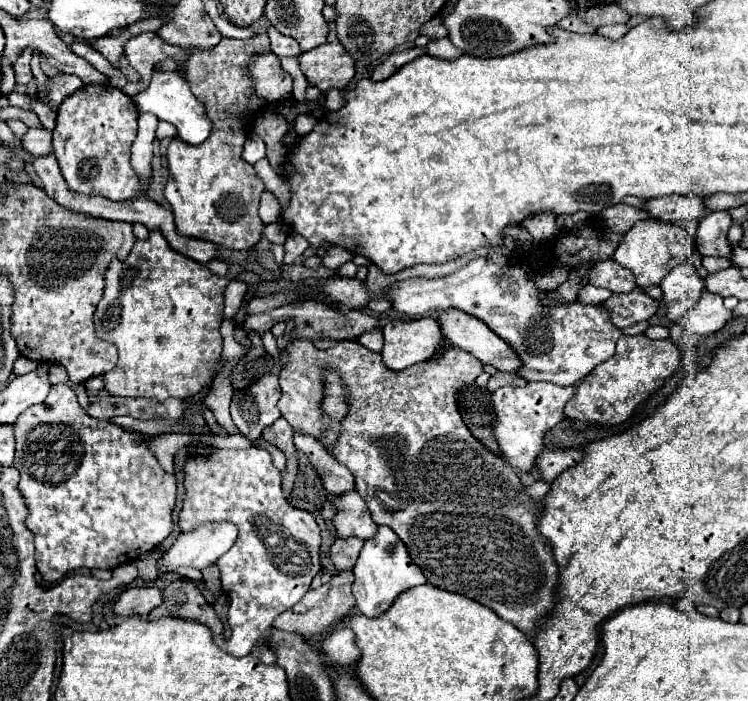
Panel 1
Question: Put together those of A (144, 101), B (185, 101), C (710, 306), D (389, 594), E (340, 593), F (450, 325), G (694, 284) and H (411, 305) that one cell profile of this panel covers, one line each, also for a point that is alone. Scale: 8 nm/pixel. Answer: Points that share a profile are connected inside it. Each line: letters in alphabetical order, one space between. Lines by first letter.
A B
C
D
E
F
G
H

